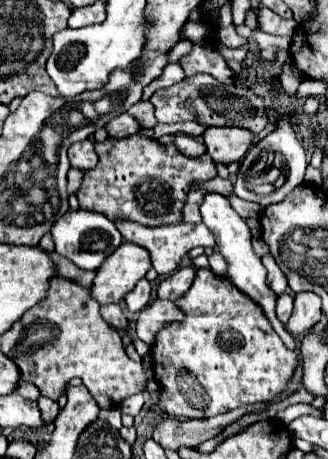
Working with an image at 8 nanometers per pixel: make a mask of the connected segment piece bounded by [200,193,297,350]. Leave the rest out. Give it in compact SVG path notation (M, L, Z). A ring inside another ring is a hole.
M210 193L204 197L204 203L200 207L200 213L202 213L202 223L212 231L214 239L216 239L216 247L218 251L222 253L222 257L226 259L228 263L228 269L226 269L226 277L246 295L250 295L250 299L254 299L254 303L258 303L262 307L262 311L266 313L269 321L272 323L274 330L278 333L284 344L292 350L297 348L296 340L288 331L285 330L284 324L276 316L276 299L278 295L268 287L266 283L266 269L260 261L260 257L254 253L252 249L252 235L250 235L250 229L246 225L246 221L230 207L230 201L219 193Z

